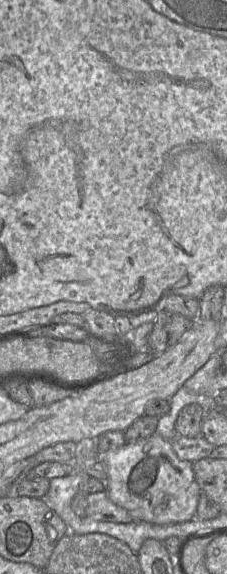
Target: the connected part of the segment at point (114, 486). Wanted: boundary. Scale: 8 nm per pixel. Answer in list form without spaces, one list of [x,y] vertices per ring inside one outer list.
[[[155,433],[135,443],[108,450],[102,460],[108,469],[105,491],[109,499],[126,509],[133,521],[169,525],[196,517],[201,489],[194,476],[193,462],[181,460],[171,441]]]

